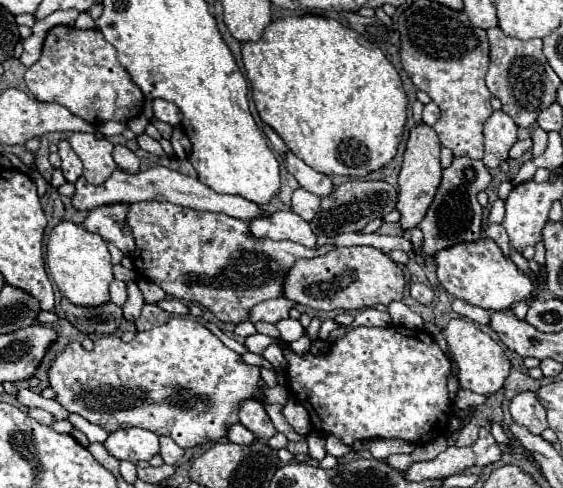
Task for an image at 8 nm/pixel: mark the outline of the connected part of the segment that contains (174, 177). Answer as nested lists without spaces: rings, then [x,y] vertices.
[[[153,167],[153,169],[147,169],[145,173],[137,173],[137,175],[131,175],[131,173],[125,173],[121,169],[113,171],[113,175],[99,187],[87,183],[83,177],[79,177],[75,181],[75,195],[73,195],[73,205],[77,209],[95,209],[99,205],[107,205],[107,203],[137,203],[137,201],[169,201],[169,203],[175,203],[175,205],[183,205],[183,207],[189,207],[189,209],[197,209],[197,211],[215,211],[215,213],[225,213],[229,217],[235,217],[235,219],[241,219],[241,221],[251,221],[255,217],[265,217],[267,213],[263,213],[255,203],[239,197],[239,195],[221,195],[221,193],[215,193],[211,187],[203,185],[199,179],[193,179],[193,177],[187,177],[187,175],[181,175],[179,171],[173,171],[173,169],[167,169],[167,167]]]

